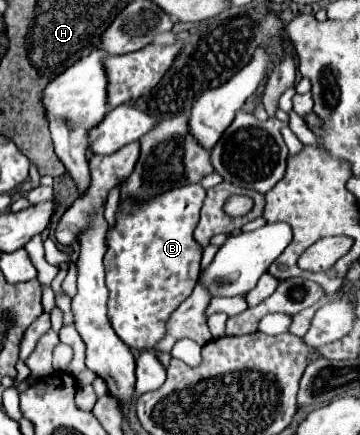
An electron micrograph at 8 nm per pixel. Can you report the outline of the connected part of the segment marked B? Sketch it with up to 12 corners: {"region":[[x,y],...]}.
{"region":[[200,183],[120,199],[108,319],[154,349],[200,277]]}

